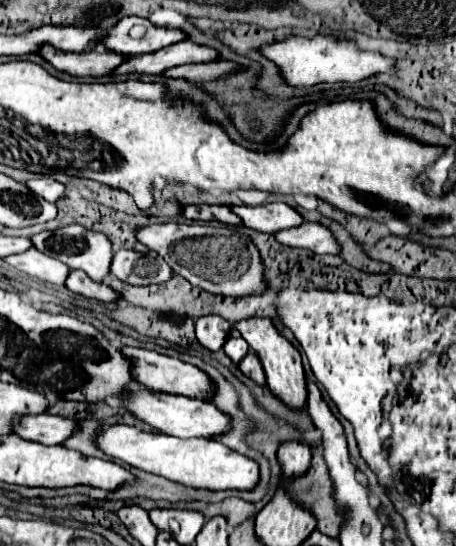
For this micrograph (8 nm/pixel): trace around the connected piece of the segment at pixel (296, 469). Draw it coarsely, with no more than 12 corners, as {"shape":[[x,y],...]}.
{"shape":[[286,442],[278,460],[286,476],[300,476],[310,466],[310,448]]}

